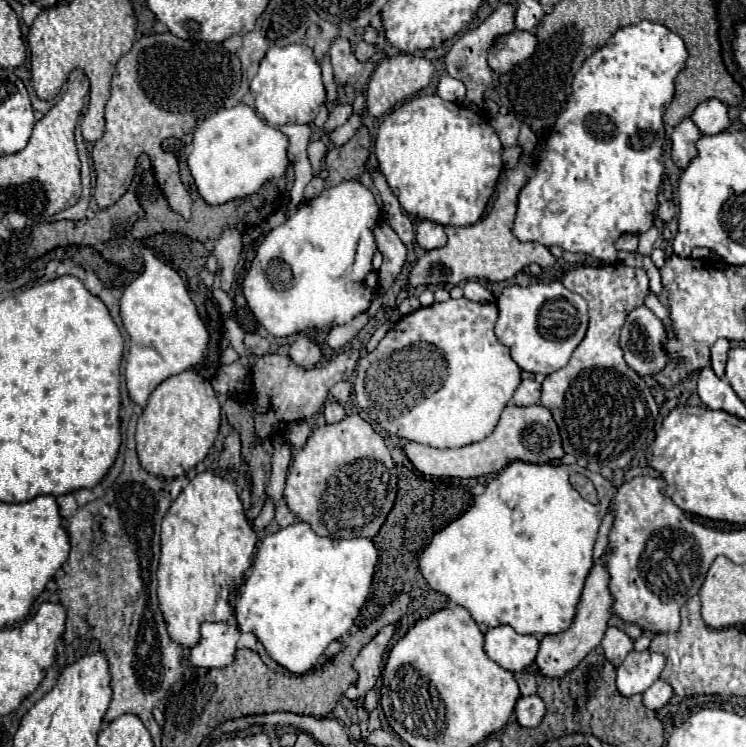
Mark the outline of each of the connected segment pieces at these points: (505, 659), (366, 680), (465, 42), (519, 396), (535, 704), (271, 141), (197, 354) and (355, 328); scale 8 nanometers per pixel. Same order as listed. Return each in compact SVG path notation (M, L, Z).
M496 626L486 630L486 654L510 672L522 672L538 654L538 638L514 632L510 626Z
M394 624L382 628L382 630L372 638L372 642L366 644L366 646L360 650L358 658L354 660L354 668L356 668L356 672L360 674L360 678L358 678L358 682L356 682L354 686L350 686L348 692L346 692L346 696L348 696L350 700L354 700L354 698L364 698L366 692L378 682L380 672L382 672L380 666L382 666L382 660L384 660L384 654L386 654L386 650L388 650L388 644L390 644L390 640L392 640L394 630L396 630Z
M500 4L478 28L474 30L468 30L466 34L462 34L454 44L452 48L448 50L446 54L446 68L448 68L448 74L462 80L464 86L466 86L466 100L464 104L472 110L480 110L482 108L482 94L486 90L486 86L492 82L492 68L488 66L486 62L486 56L488 56L488 48L494 44L494 40L498 36L504 36L504 34L510 34L514 32L514 14L516 14L516 6L514 4Z
M532 378L522 380L518 390L514 392L514 404L516 406L538 404L540 402L540 390L542 390L542 384L538 384L536 380L532 380Z
M526 696L526 698L518 700L514 712L516 712L516 720L520 726L532 728L532 726L540 724L540 720L546 714L546 708L544 708L544 702L540 696Z
M248 104L222 108L206 118L194 132L194 150L188 156L188 166L196 182L198 194L208 204L224 204L234 198L244 198L262 188L264 182L280 178L288 168L288 136L278 128L268 126L258 118Z
M144 248L142 258L144 272L130 286L126 286L120 298L120 314L124 328L130 334L130 350L126 360L128 394L136 404L146 406L148 396L158 384L204 360L210 334L182 276L172 266L158 260L148 248Z
M360 314L356 316L354 320L350 320L348 324L342 324L342 326L336 326L328 332L326 336L326 344L332 348L332 350L340 350L344 348L364 326L368 324L368 316L366 314Z

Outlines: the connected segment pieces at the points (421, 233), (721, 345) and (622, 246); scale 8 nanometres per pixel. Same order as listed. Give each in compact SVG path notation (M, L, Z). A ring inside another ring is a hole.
M422 220L416 226L416 242L424 248L424 250L434 250L434 248L442 248L446 244L446 232L442 224L430 222L430 220Z
M718 340L712 346L712 370L716 372L718 378L724 378L724 368L726 368L726 354L730 350L730 342L728 340Z
M622 234L618 240L616 240L616 250L618 252L636 252L638 248L638 236L636 234Z

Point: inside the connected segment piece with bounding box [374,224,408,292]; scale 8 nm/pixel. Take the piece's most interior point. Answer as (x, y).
(394, 252)

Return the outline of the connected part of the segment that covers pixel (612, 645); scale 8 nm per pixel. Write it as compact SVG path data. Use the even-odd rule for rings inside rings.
M610 626L604 634L602 648L604 648L604 654L608 656L608 660L612 660L612 664L618 666L624 662L628 652L634 648L634 640L624 630Z

